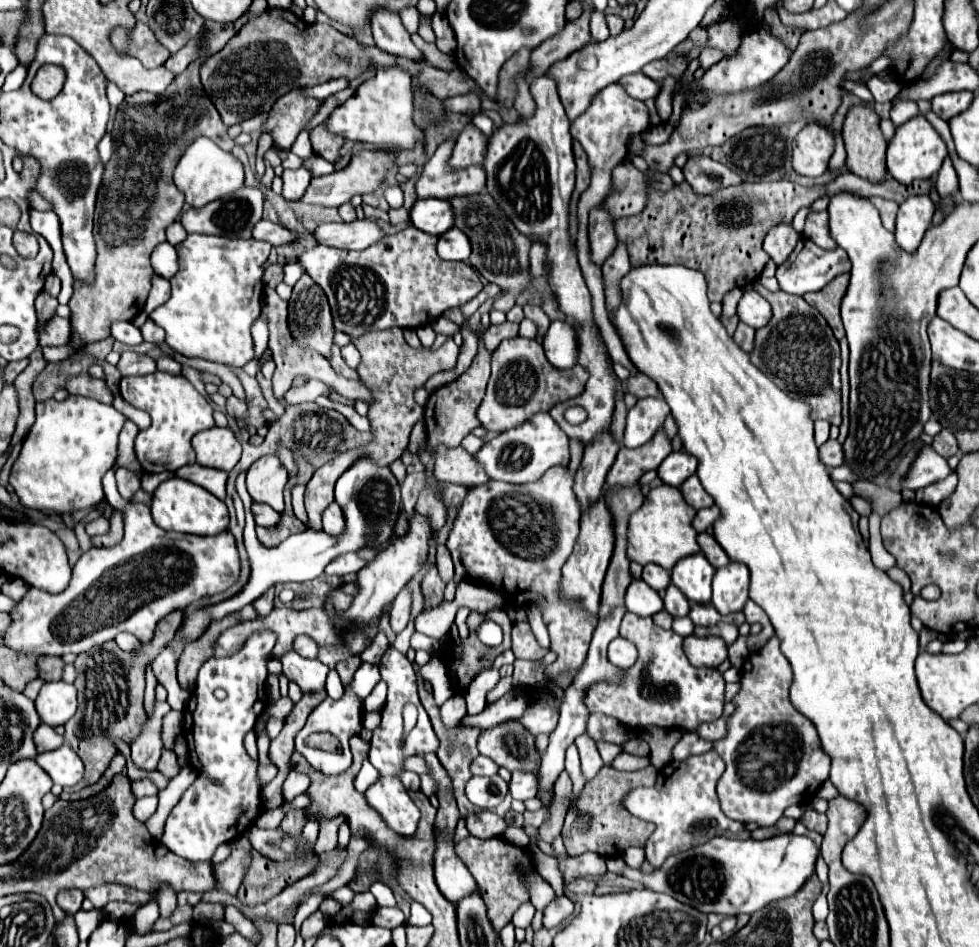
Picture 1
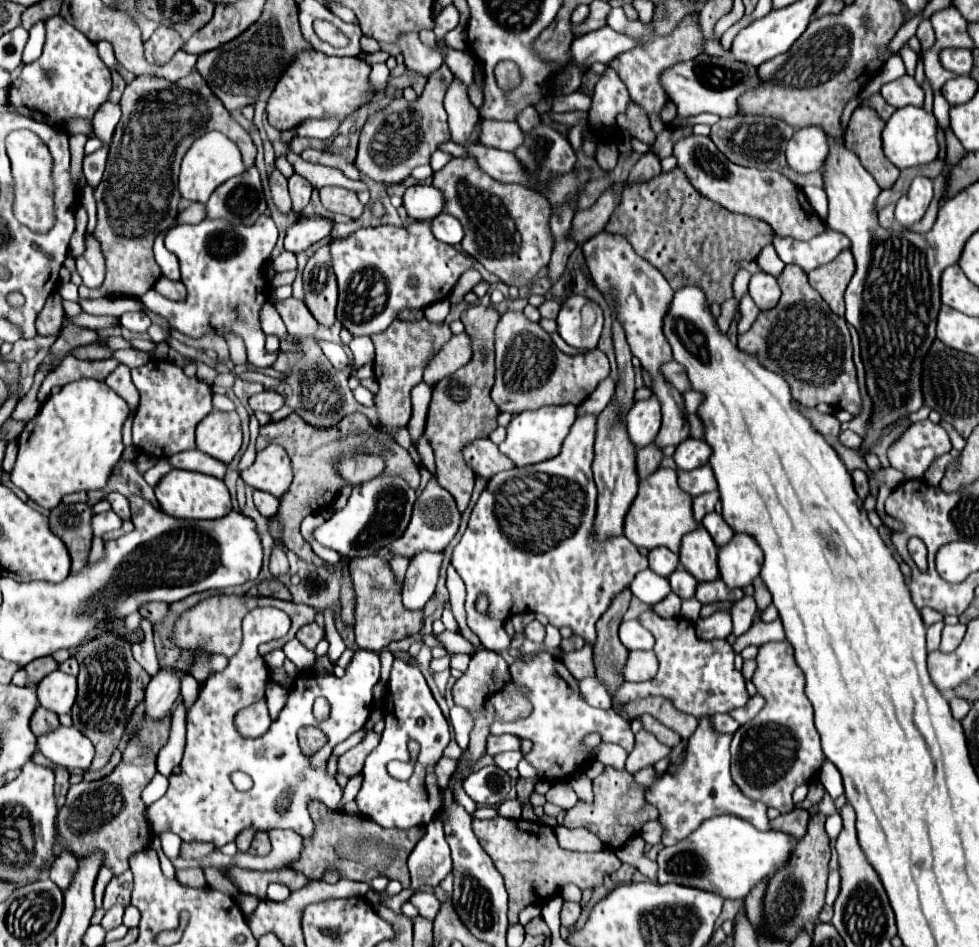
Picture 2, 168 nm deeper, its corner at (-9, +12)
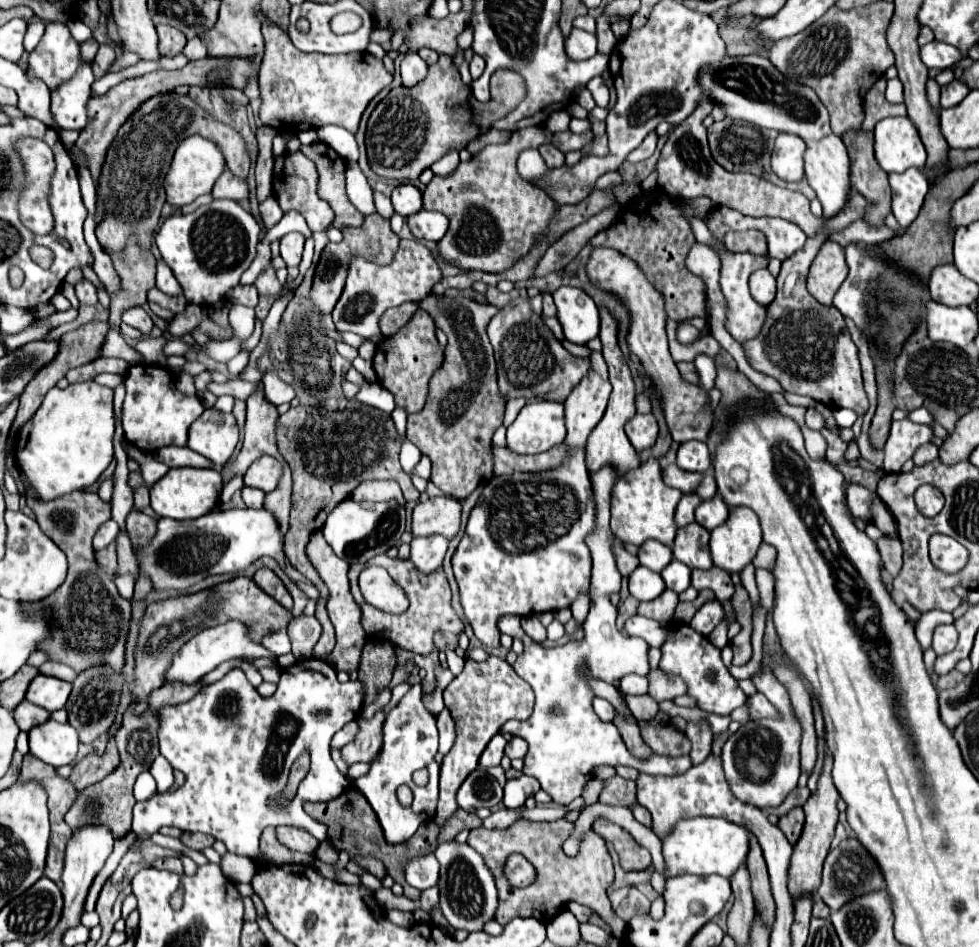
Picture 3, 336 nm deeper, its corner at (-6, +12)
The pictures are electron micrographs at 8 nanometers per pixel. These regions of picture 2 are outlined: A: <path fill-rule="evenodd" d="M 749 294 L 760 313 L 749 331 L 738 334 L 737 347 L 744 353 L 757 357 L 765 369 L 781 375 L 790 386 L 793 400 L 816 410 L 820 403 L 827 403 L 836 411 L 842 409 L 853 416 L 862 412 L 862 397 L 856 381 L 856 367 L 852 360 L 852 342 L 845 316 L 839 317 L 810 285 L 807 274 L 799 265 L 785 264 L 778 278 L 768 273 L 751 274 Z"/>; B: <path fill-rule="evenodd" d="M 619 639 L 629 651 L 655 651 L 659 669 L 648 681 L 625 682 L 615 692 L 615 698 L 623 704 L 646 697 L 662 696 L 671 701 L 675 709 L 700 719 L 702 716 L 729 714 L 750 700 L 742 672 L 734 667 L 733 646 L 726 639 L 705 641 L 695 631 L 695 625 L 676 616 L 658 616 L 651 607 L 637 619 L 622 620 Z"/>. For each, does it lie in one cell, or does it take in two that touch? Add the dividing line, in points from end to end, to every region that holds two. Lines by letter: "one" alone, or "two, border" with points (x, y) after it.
A: two, border (777, 278), (780, 289), (777, 303), (772, 308), (760, 310)
B: two, border (639, 618), (640, 622), (653, 635), (653, 649)

